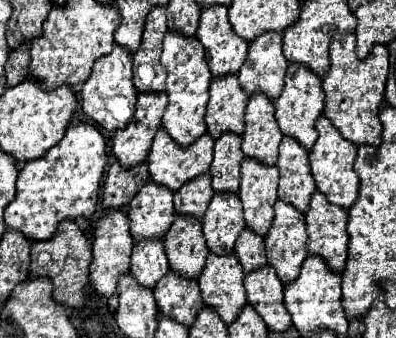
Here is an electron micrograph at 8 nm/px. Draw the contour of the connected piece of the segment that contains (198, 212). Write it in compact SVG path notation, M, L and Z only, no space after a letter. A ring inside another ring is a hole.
M201 175L199 179L185 183L179 191L173 193L175 211L177 211L177 215L193 215L197 219L203 219L205 207L209 205L211 197L213 197L211 177Z

